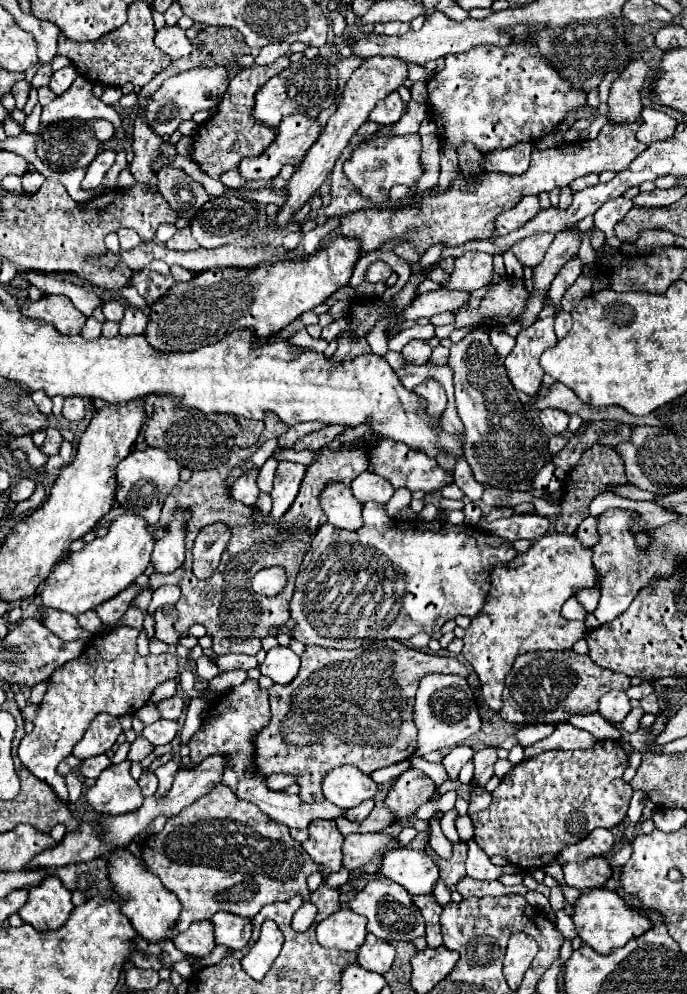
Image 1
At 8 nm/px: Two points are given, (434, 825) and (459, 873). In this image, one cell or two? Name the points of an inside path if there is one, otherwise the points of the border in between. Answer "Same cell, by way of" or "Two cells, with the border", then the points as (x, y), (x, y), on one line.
Two cells, with the border (428, 843), (436, 851), (437, 855), (440, 855), (443, 859), (450, 859), (452, 857), (452, 845), (454, 844)

